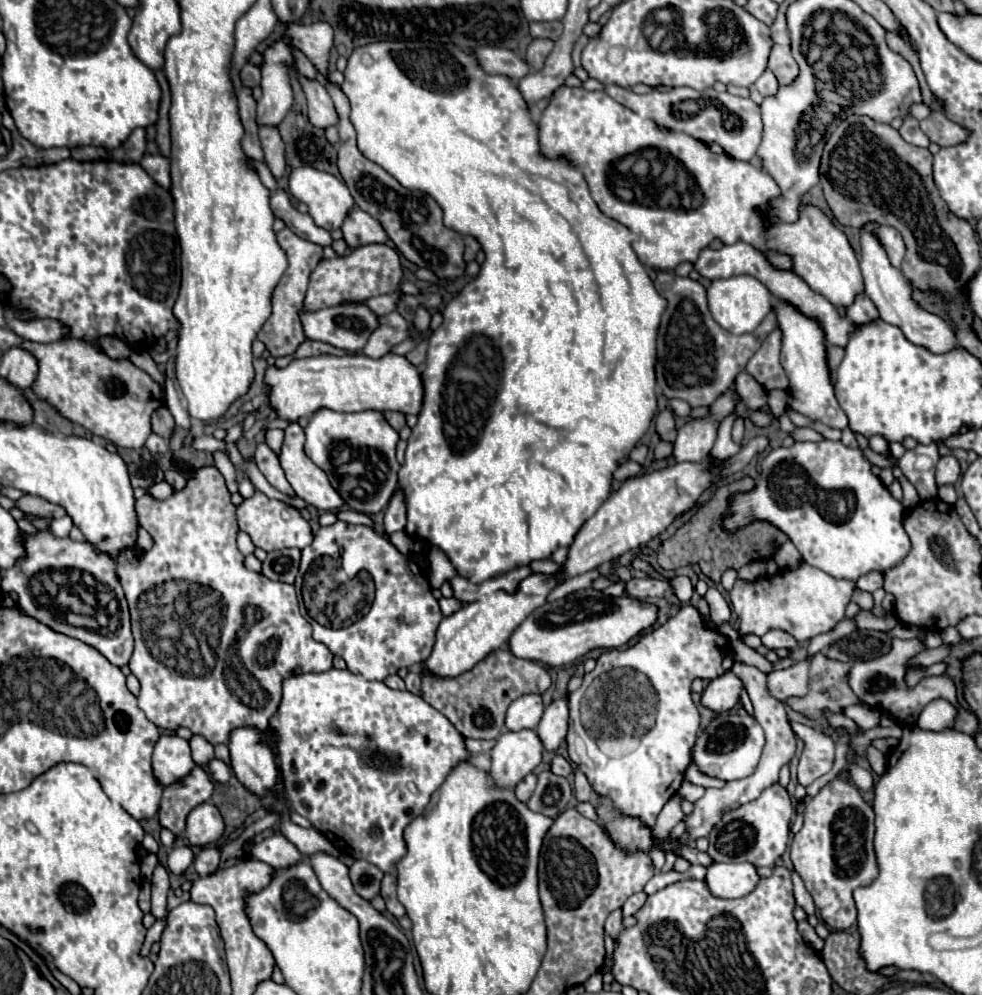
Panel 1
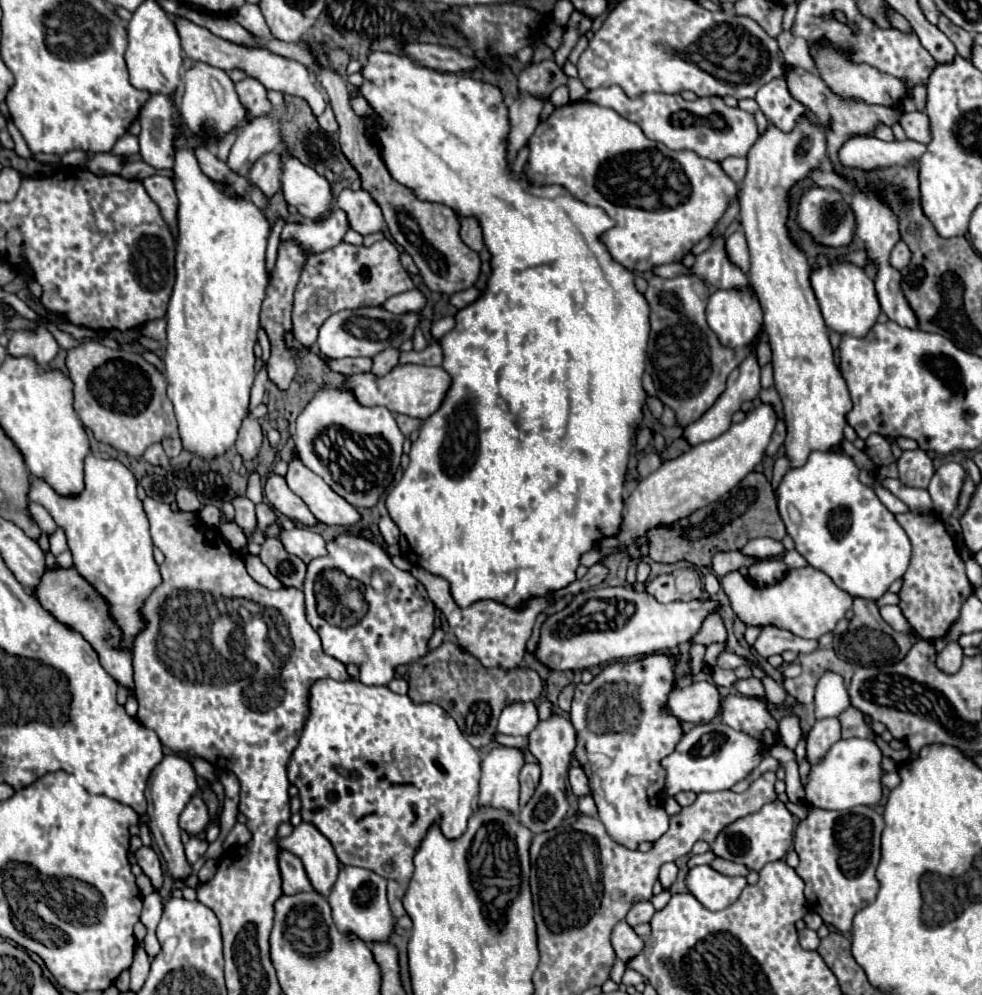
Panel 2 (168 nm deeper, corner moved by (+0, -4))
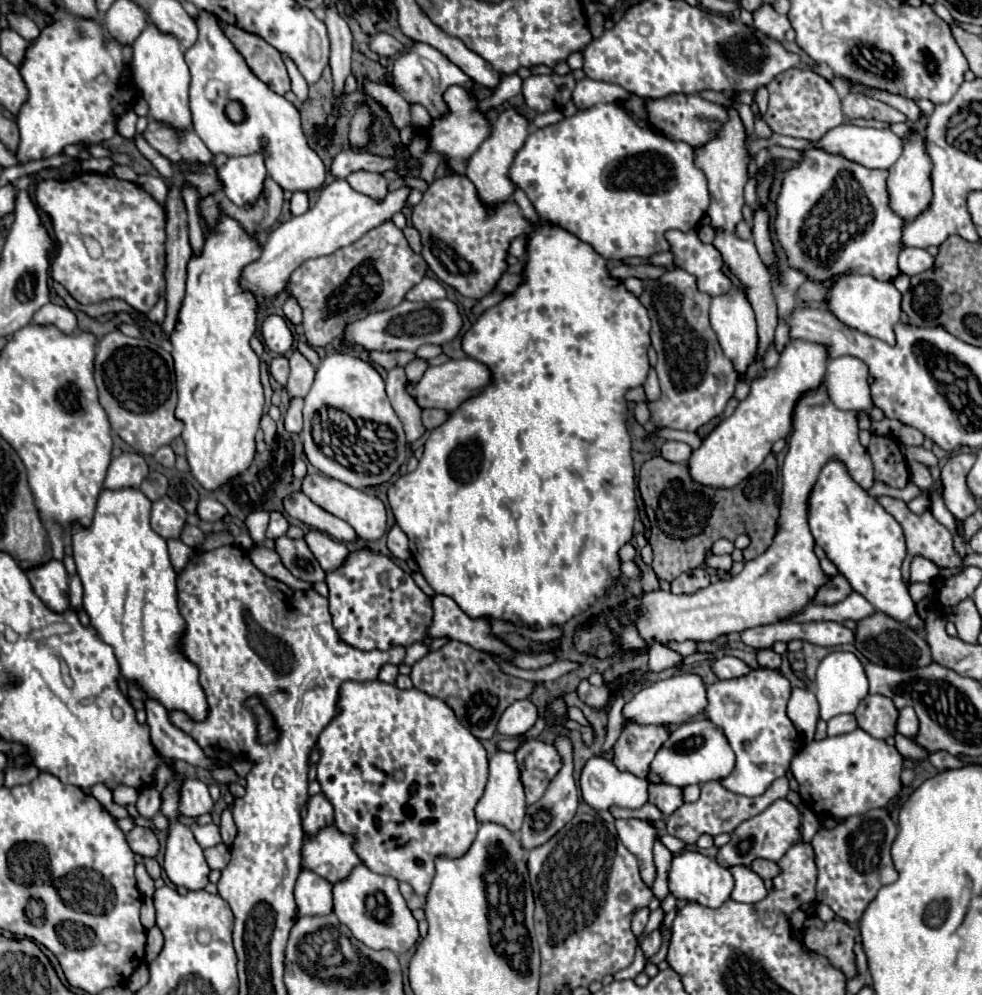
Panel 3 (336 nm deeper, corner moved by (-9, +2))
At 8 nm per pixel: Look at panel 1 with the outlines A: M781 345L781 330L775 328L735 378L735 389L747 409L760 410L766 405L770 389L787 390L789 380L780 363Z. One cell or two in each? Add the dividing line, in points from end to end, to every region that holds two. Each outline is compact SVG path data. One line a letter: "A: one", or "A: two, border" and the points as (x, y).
A: two, border (744, 371), (748, 372), (767, 391)

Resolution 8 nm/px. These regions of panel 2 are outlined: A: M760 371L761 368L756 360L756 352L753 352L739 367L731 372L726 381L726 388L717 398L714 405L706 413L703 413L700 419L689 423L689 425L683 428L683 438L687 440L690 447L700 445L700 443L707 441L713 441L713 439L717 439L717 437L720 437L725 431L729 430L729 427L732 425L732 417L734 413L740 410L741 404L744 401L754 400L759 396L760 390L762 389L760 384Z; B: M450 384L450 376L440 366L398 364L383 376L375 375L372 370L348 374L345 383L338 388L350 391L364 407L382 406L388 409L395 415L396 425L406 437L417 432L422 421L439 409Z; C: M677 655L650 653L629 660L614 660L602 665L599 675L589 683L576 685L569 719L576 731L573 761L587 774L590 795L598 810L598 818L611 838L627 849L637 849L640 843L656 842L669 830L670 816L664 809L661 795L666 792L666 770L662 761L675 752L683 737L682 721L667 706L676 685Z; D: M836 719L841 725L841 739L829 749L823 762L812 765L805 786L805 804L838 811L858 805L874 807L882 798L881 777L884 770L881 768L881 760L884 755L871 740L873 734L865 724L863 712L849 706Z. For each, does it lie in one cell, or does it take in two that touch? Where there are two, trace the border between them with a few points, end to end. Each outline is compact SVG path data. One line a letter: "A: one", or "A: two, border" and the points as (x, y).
A: one
B: two, border (395, 415), (397, 413), (407, 414), (421, 422)
C: one
D: two, border (870, 738), (852, 737), (841, 739)

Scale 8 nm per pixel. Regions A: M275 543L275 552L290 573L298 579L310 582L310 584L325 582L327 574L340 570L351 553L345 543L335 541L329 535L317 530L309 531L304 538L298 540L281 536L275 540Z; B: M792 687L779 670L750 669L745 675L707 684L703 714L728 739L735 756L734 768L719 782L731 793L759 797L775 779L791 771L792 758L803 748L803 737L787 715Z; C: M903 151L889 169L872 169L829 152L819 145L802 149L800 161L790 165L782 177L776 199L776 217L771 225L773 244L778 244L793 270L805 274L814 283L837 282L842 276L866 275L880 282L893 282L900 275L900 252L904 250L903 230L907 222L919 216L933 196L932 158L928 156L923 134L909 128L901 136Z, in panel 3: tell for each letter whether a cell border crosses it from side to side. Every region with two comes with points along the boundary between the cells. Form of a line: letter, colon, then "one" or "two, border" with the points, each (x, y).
A: two, border (302, 538), (313, 556), (326, 574)
B: one
C: two, border (889, 169), (886, 180), (889, 203), (906, 222)

